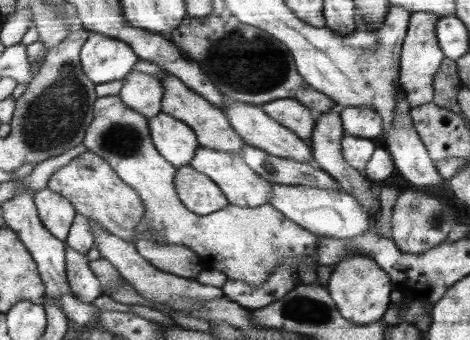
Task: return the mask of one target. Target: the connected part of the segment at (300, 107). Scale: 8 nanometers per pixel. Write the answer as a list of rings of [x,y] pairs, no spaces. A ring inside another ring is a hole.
[[[281,98],[261,105],[266,113],[281,125],[293,130],[299,137],[310,138],[313,136],[314,118],[306,105],[300,104],[293,98]]]

